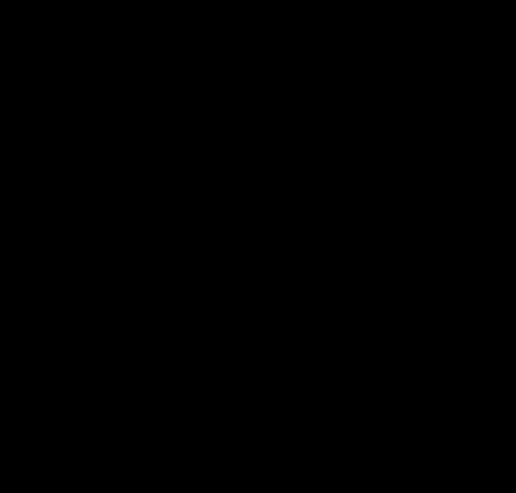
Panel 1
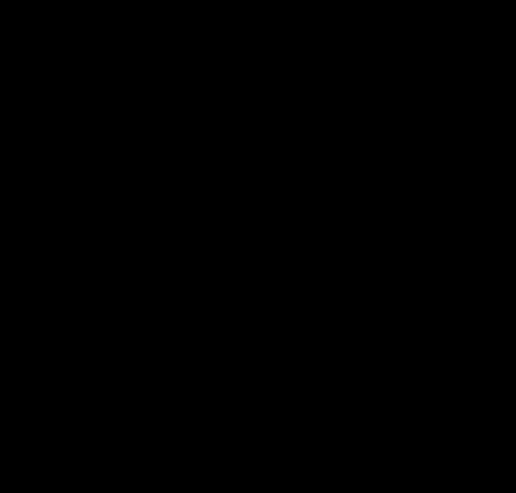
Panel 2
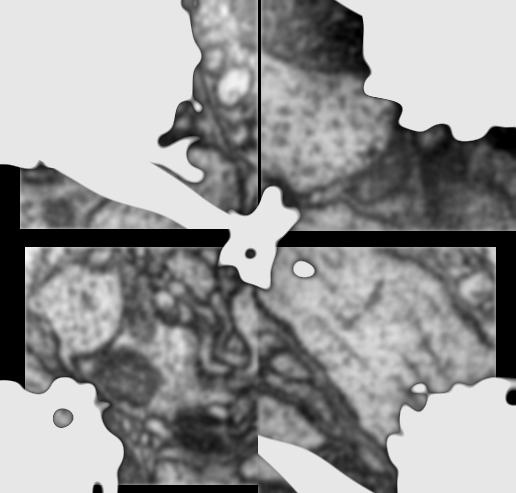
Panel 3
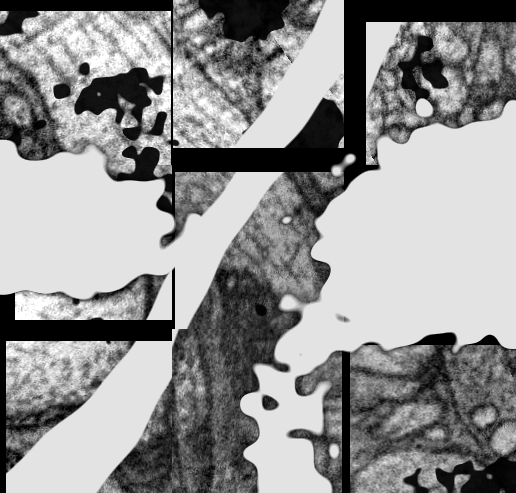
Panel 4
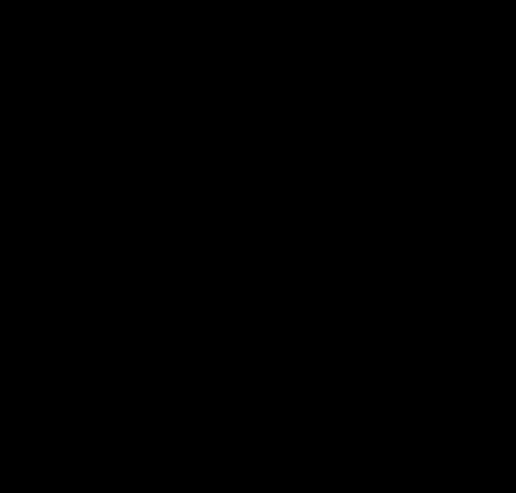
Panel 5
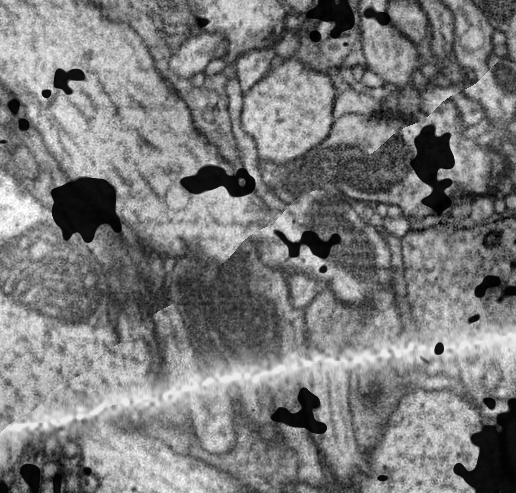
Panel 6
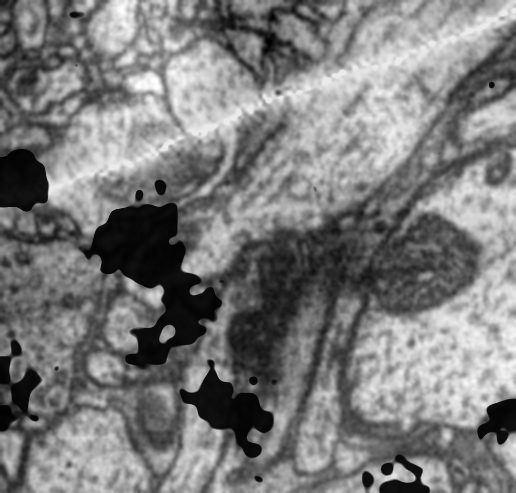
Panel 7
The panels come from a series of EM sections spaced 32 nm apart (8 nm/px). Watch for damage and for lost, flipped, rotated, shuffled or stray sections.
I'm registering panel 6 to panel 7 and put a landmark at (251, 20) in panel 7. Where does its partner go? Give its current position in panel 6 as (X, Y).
(248, 38)

